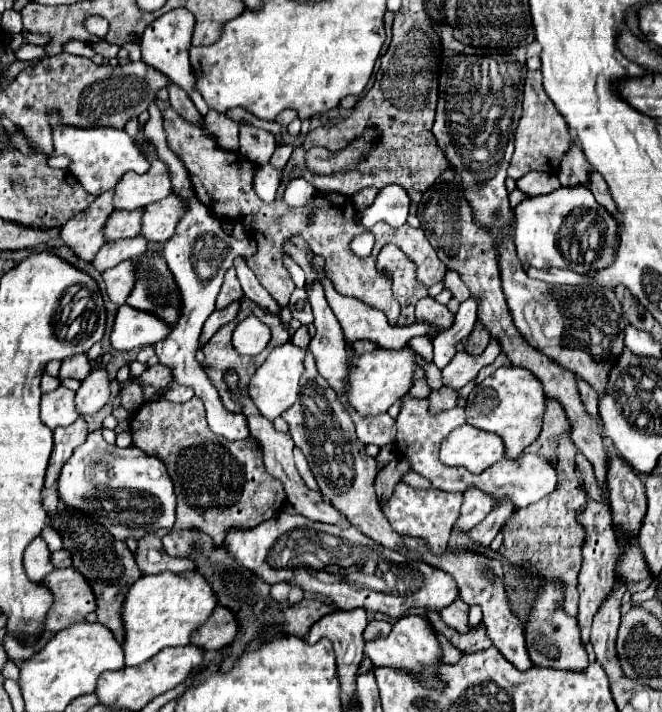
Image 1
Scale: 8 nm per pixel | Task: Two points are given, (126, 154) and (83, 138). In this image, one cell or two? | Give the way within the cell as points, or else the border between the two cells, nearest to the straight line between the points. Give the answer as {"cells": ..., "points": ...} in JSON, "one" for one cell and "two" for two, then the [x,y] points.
{"cells":"one","points":[[107,146]]}

